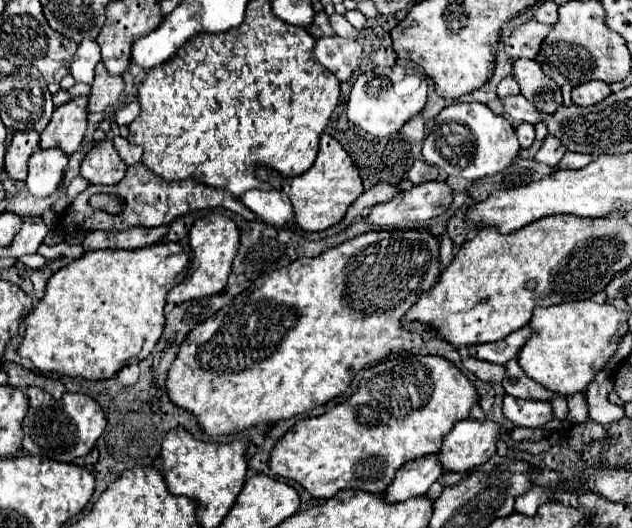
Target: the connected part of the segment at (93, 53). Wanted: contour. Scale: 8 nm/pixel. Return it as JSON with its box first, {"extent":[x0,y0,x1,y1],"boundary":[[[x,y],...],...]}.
{"extent":[70,39,102,83],"boundary":[[[86,39],[78,45],[78,51],[74,53],[72,65],[70,65],[70,75],[78,81],[78,83],[92,83],[94,79],[94,67],[102,61],[98,43],[92,39]]]}

